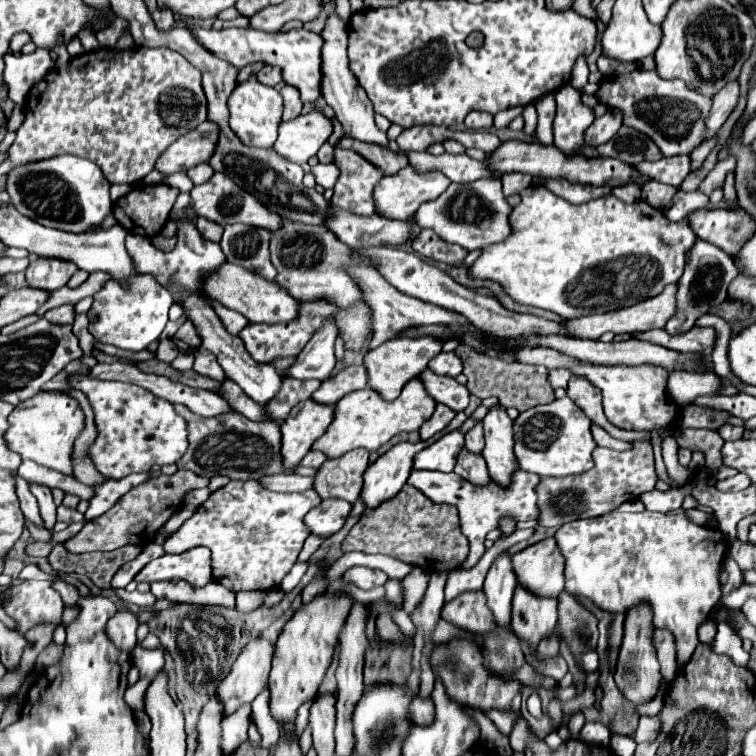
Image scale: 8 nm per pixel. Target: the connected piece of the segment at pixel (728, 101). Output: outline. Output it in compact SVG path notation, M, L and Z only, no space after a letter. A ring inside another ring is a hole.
M733 80L733 82L727 82L713 96L713 108L711 108L711 114L707 118L707 128L709 128L707 138L711 138L725 124L725 120L729 118L729 114L737 106L737 102L739 102L739 82Z

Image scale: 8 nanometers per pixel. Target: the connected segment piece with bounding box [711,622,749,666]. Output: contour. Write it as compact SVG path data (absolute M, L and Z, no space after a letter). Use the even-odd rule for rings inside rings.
M727 622L717 624L717 636L715 636L715 642L711 644L711 648L717 650L719 654L731 656L731 660L737 666L747 666L747 662L749 662L749 654L743 650L743 640Z

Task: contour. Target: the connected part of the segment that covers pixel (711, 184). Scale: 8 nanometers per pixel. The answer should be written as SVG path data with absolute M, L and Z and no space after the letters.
M729 156L727 160L721 160L713 170L711 170L711 174L701 182L701 186L699 186L699 190L703 192L703 194L711 194L713 192L713 188L717 188L717 186L721 186L723 184L723 180L725 180L725 176L727 176L727 172L731 170L731 168L735 168L737 164L735 164L735 158L733 156Z

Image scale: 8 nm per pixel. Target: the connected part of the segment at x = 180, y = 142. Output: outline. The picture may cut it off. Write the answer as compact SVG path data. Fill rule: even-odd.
M205 120L193 132L177 138L177 142L173 142L173 146L161 154L155 168L167 176L185 172L201 162L209 162L213 148L217 148L217 126Z

